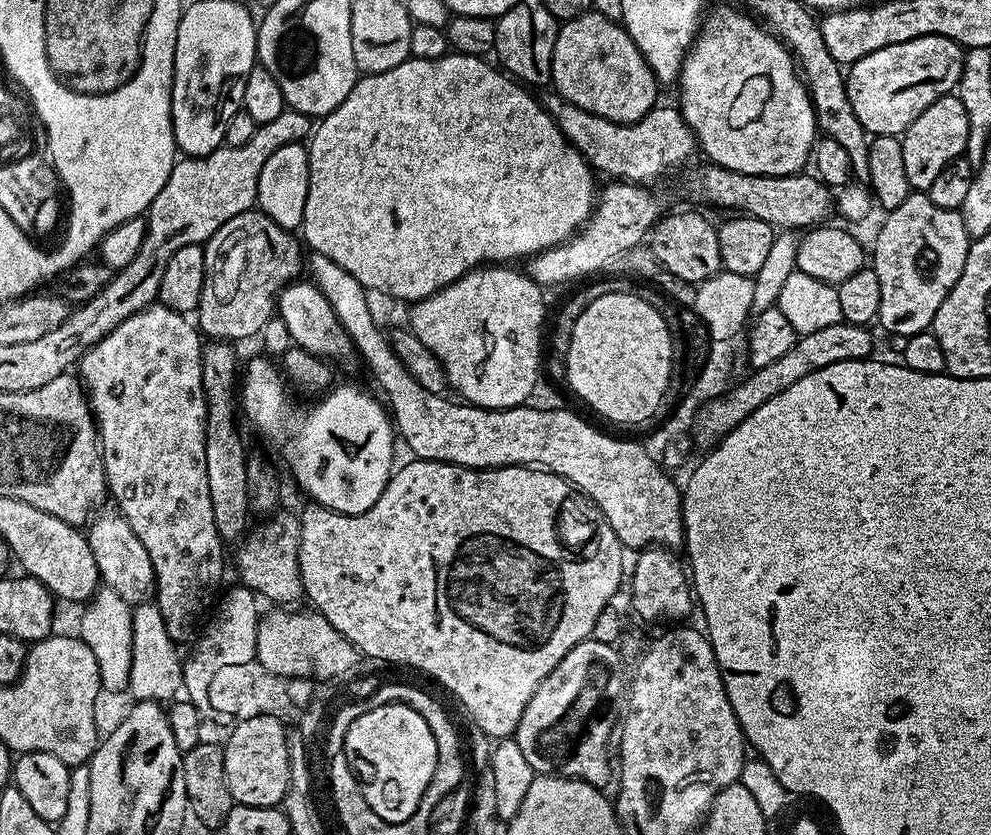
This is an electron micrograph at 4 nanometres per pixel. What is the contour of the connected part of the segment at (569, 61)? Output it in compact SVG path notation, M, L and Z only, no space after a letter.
M589 10L573 20L565 20L557 27L552 59L551 87L565 100L590 114L598 114L615 124L637 124L657 105L659 81L638 50L634 38L624 28L623 23L603 16L597 10Z

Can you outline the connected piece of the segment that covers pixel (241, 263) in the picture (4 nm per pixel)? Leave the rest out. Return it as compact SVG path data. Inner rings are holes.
M249 210L230 218L230 222L226 222L206 241L206 280L202 282L202 298L194 313L199 331L205 337L216 342L237 342L258 335L267 326L268 319L271 316L273 319L277 311L280 291L287 284L301 279L306 268L305 249L301 241L292 236L295 235L289 229L278 226L278 222L271 220L265 212Z

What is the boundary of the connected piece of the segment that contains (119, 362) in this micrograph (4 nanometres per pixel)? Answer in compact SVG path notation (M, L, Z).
M159 302L152 304L149 308L143 308L141 312L130 318L126 318L126 322L122 322L114 330L110 330L110 334L106 334L106 338L102 338L91 350L83 353L78 361L78 369L80 368L78 376L86 389L88 403L92 405L92 414L96 418L96 427L100 438L100 453L104 455L104 479L107 489L110 491L111 499L112 496L116 499L117 506L115 505L115 507L118 509L119 515L124 517L130 530L138 538L138 542L142 542L142 546L146 546L146 554L150 554L150 564L154 566L154 578L156 579L154 603L162 614L166 633L175 642L188 639L191 641L197 635L206 613L213 607L214 601L221 591L220 579L224 576L224 548L226 548L226 544L225 541L221 540L218 526L214 522L214 506L210 506L210 482L206 478L208 403L204 397L204 383L202 382L203 361L202 336L197 325L185 313L170 310L165 304Z

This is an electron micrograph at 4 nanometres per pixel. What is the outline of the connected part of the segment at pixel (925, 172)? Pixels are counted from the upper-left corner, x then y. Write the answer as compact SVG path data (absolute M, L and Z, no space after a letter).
M956 94L938 98L938 102L926 106L926 110L914 118L900 141L909 189L926 190L950 162L961 159L967 150L968 134L970 123L967 121L966 109Z

